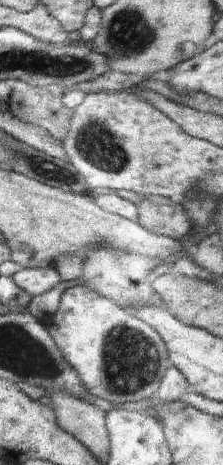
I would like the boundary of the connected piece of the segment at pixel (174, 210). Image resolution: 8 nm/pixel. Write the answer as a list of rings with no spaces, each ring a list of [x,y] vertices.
[[[116,191],[136,205],[138,221],[151,233],[185,240],[192,230],[191,222],[179,201],[160,195],[139,195],[134,191]]]

